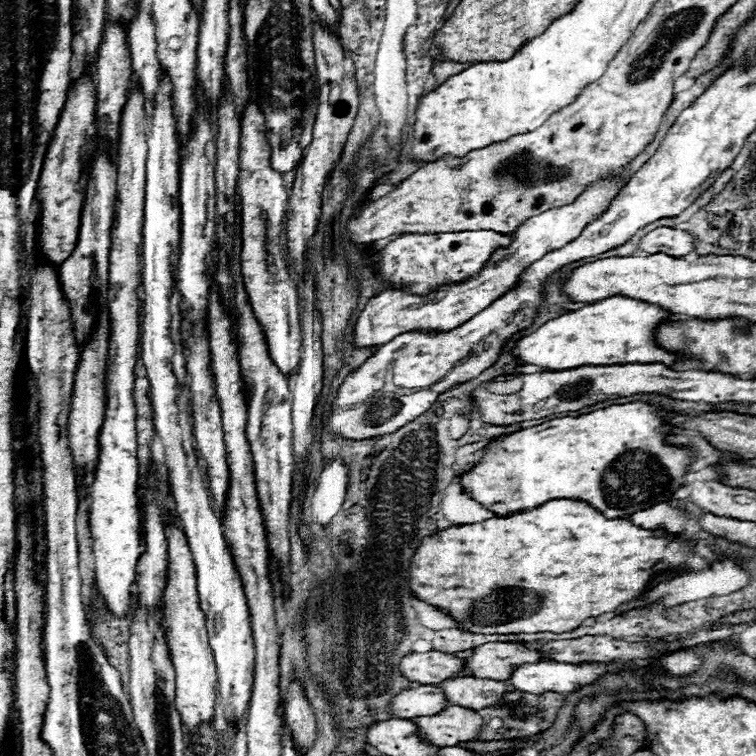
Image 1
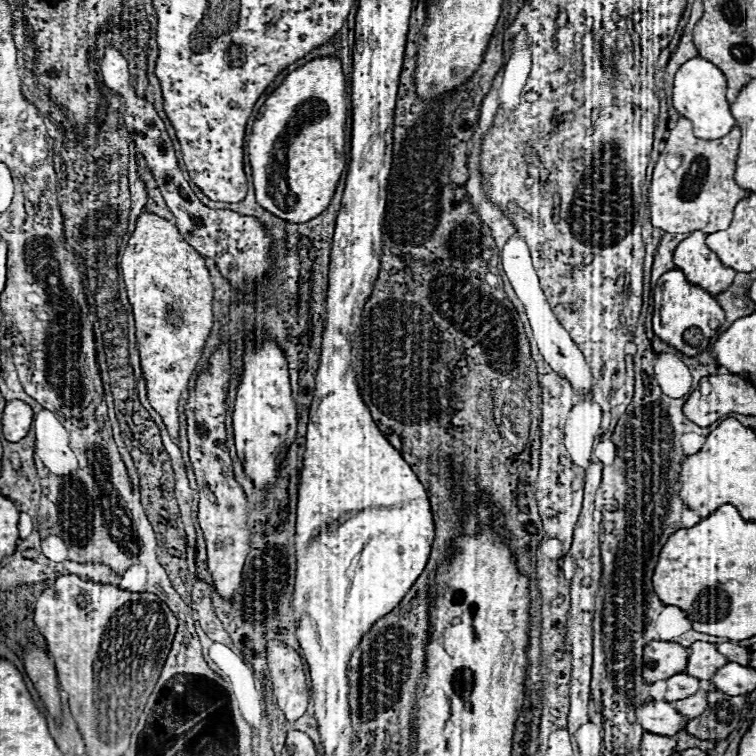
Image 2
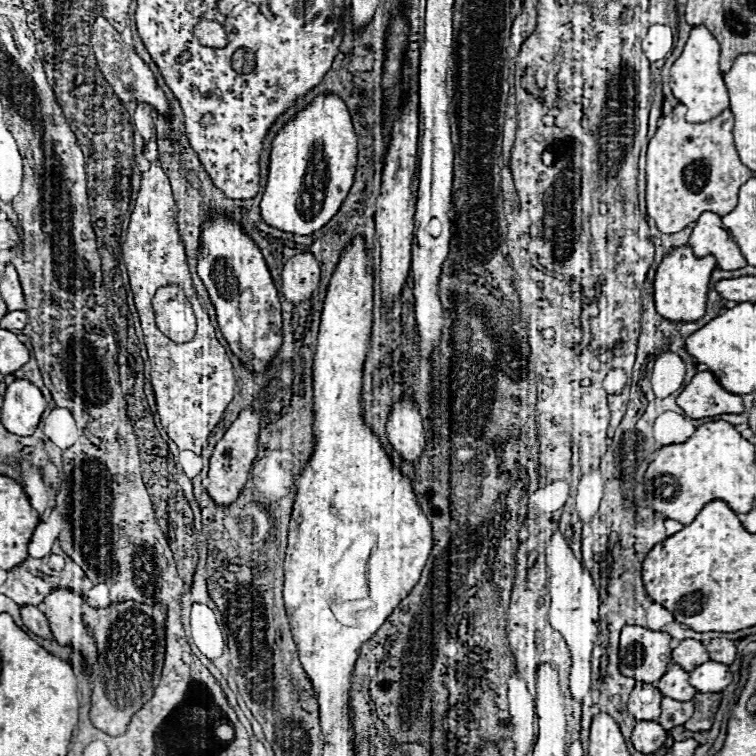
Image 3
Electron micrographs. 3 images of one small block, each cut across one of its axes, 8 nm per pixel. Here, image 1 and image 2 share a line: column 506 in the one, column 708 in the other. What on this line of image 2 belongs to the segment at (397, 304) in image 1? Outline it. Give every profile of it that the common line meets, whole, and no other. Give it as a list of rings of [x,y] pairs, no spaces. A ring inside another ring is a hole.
[[[700,230],[692,232],[678,244],[674,250],[674,264],[686,274],[692,284],[702,286],[714,296],[724,292],[736,274],[732,268],[726,268],[722,264],[714,250],[708,248],[706,232]]]

